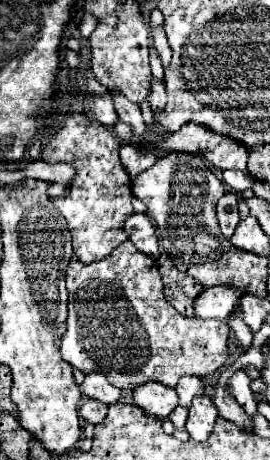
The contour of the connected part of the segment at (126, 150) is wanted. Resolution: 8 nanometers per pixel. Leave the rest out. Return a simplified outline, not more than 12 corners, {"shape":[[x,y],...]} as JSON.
{"shape":[[130,144],[120,146],[120,160],[130,178],[156,162],[154,150],[142,154]]}

